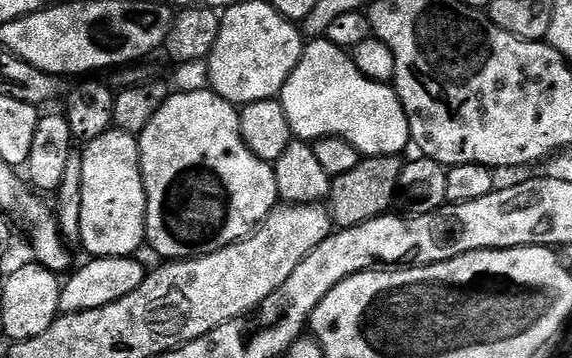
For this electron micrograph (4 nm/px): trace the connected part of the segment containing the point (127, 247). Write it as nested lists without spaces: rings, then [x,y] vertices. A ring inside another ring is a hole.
[[[110,128],[84,147],[82,158],[81,241],[86,255],[131,258],[145,241],[147,196],[141,175],[141,148],[134,135]]]

